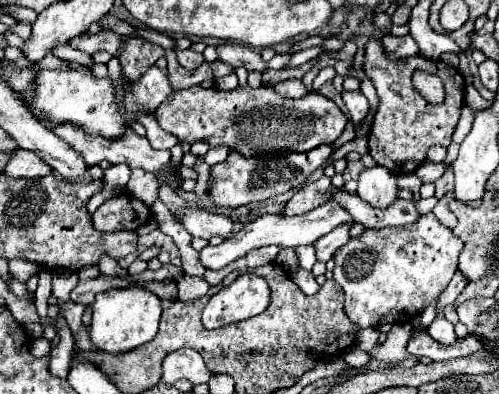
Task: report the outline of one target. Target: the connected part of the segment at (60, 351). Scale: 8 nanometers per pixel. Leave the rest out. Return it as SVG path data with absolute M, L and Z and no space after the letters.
M60 327L60 343L52 347L50 351L50 371L58 377L66 377L70 371L72 363L72 353L74 353L74 337L68 327Z

